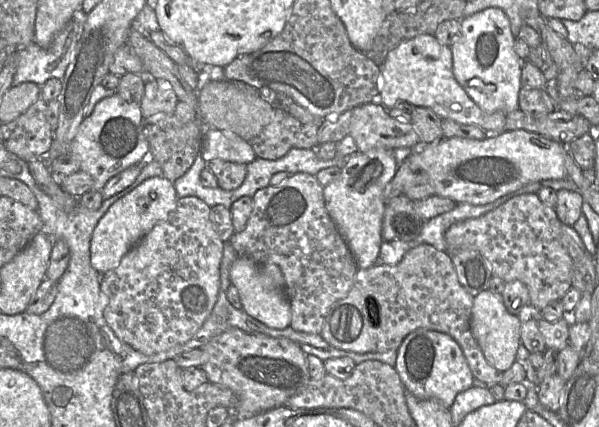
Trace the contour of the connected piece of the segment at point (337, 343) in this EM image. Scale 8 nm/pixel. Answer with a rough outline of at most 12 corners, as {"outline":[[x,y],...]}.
{"outline":[[423,243],[358,269],[321,336],[397,351],[419,328],[459,344],[496,385],[471,331],[473,299],[450,255]]}

